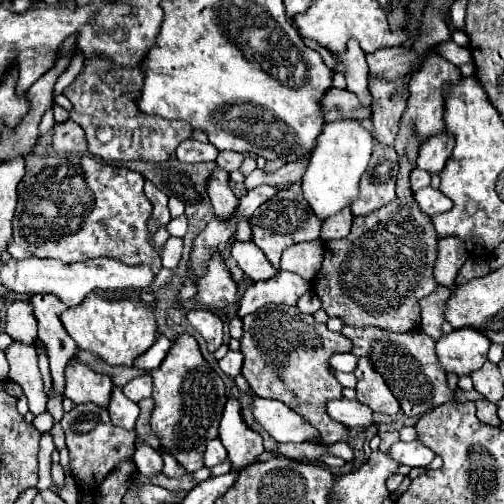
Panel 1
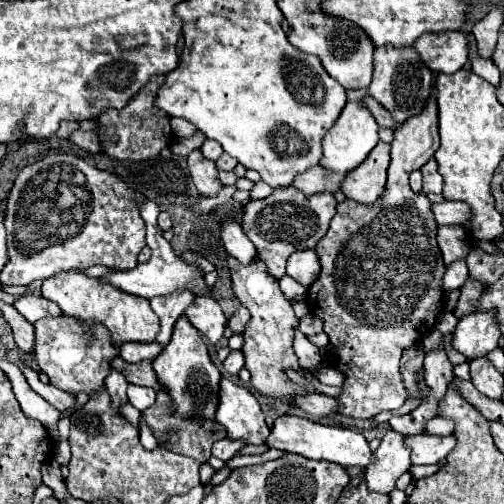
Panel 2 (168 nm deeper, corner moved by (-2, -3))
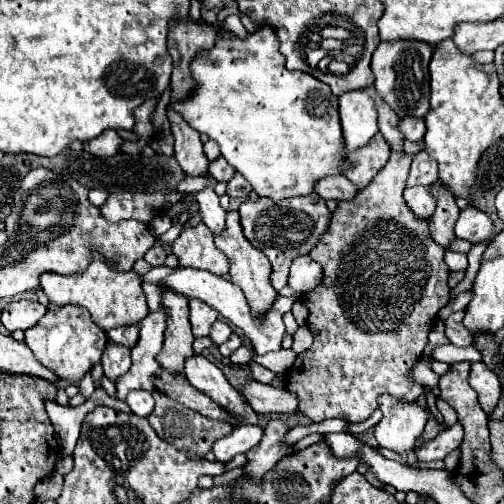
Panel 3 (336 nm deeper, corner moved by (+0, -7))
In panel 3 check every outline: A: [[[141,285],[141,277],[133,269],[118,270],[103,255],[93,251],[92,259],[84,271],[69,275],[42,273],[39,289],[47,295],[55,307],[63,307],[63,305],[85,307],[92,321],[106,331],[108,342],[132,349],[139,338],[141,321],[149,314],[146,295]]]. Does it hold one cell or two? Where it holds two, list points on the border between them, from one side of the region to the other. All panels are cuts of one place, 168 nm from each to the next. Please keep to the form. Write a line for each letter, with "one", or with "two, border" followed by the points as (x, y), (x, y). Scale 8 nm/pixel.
A: two, border (139, 324), (114, 326), (106, 332)

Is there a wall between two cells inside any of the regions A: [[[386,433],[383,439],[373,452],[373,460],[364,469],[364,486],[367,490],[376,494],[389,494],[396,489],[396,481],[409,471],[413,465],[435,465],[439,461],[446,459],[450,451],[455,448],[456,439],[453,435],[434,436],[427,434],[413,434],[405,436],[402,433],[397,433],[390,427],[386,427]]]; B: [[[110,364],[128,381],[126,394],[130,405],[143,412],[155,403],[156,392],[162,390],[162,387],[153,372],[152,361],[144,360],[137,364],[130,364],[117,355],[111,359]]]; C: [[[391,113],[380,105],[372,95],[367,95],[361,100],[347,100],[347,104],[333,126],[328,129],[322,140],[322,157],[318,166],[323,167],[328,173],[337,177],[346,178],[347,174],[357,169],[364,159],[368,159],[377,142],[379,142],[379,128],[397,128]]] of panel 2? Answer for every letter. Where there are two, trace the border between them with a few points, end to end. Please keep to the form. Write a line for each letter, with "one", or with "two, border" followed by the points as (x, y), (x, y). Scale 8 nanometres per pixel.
A: two, border (406, 436), (403, 440), (403, 445), (409, 454), (409, 460), (412, 464)
B: two, border (128, 384), (136, 383), (151, 386), (156, 391)
C: two, border (360, 100), (370, 113), (380, 126)

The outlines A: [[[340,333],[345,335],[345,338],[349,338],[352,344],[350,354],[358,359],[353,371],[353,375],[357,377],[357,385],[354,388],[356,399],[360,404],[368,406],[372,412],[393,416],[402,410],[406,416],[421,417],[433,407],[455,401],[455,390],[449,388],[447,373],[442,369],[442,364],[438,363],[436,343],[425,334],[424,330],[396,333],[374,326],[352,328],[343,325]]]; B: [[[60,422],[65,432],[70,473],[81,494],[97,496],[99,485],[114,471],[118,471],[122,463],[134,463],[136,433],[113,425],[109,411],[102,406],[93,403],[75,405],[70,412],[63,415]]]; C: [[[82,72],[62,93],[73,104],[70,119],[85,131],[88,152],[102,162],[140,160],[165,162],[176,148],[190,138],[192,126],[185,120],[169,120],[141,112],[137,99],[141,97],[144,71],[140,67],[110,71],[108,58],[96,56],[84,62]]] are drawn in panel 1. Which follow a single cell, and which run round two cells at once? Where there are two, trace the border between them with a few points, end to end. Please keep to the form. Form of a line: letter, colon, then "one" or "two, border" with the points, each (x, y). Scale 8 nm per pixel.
A: two, border (357, 358), (364, 356), (370, 361), (383, 378), (398, 402), (400, 409)
B: one
C: one

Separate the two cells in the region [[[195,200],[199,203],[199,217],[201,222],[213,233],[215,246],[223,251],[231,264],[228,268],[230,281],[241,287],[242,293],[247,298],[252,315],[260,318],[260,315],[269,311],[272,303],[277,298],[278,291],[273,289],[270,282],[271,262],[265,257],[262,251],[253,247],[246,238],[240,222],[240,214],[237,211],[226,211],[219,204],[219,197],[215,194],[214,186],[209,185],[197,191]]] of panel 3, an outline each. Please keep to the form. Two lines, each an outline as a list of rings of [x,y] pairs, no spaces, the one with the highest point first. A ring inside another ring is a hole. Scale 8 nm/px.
[[[209,185],[194,194],[194,199],[199,203],[201,222],[205,223],[205,226],[209,227],[213,234],[221,234],[225,229],[226,212],[219,204],[219,197],[215,194],[214,186]]]
[[[226,211],[225,229],[222,230],[221,234],[213,234],[213,238],[217,249],[223,251],[229,258],[231,264],[228,268],[230,281],[241,287],[241,291],[250,305],[252,315],[260,318],[260,315],[269,311],[278,295],[278,291],[273,289],[270,282],[271,262],[262,251],[253,247],[246,238],[240,222],[240,214],[237,211]]]

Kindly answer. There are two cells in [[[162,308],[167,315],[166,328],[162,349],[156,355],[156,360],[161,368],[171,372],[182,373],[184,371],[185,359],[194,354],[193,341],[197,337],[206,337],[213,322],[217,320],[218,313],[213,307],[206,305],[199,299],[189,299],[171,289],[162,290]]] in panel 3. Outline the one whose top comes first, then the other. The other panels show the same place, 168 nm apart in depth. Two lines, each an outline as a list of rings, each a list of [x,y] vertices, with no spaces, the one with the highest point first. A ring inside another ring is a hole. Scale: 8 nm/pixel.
[[[171,289],[162,290],[162,308],[167,315],[162,349],[156,355],[161,368],[182,373],[185,359],[194,354],[190,322],[190,299]]]
[[[191,299],[189,307],[193,336],[195,338],[208,336],[211,325],[219,317],[217,311],[199,299]]]

